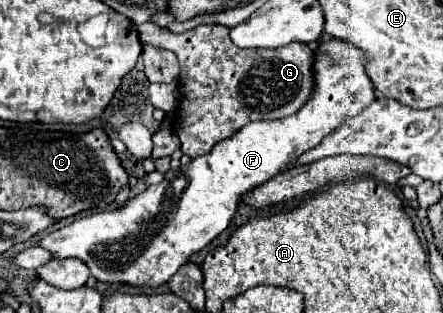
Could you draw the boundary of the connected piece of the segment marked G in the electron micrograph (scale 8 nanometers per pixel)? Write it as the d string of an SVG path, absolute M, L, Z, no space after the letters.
M151 21L137 27L139 39L155 47L169 49L177 55L180 65L179 74L179 119L178 106L175 111L175 133L181 139L181 149L189 157L205 155L213 149L215 143L229 139L249 121L271 121L297 113L311 97L315 79L313 79L313 49L307 43L289 43L279 49L269 51L249 51L239 49L229 39L229 29L225 25L197 25L185 33L171 33L153 25Z

